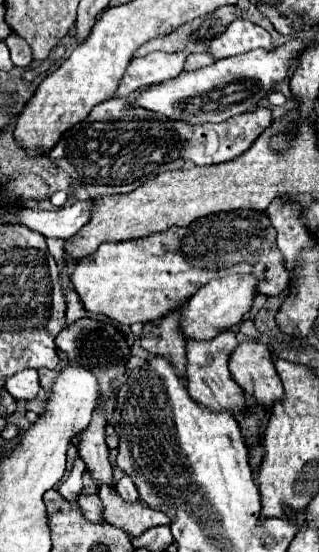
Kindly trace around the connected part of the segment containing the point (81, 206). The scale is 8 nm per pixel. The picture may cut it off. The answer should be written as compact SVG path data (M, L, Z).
M77 200L71 206L63 206L55 212L21 210L17 222L43 234L45 238L71 238L75 236L93 214L93 200Z

